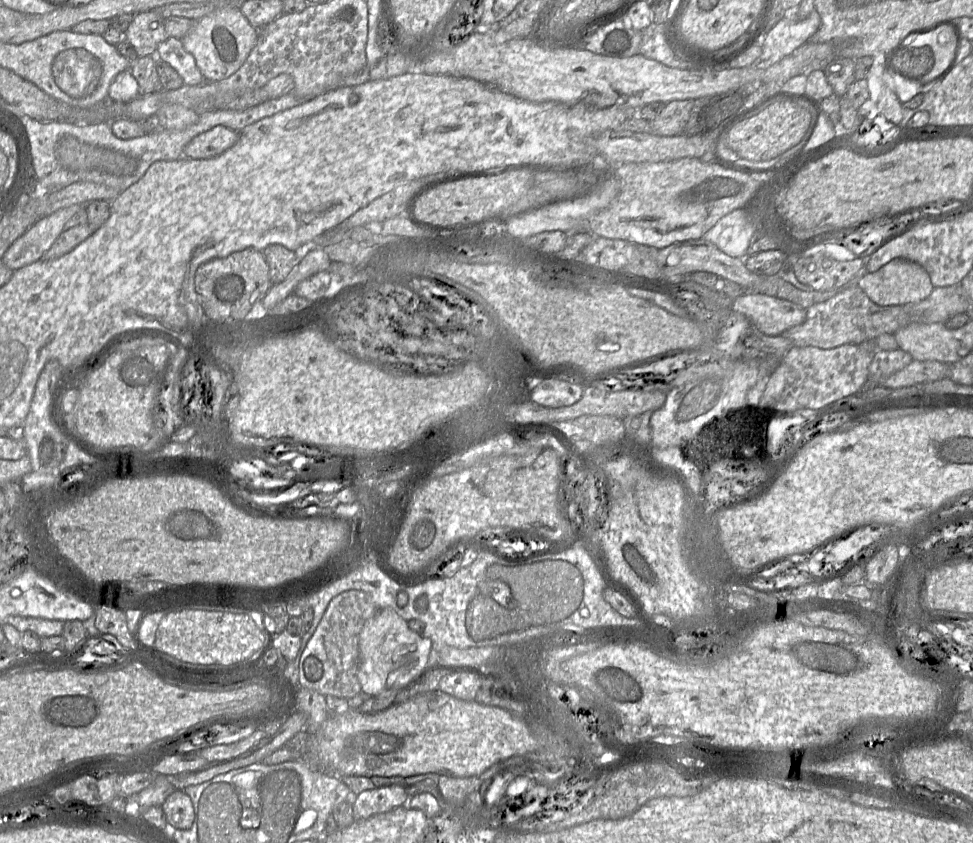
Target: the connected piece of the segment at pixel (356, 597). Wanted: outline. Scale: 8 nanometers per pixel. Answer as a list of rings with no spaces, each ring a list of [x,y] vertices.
[[[361,590],[344,591],[334,597],[300,655],[298,686],[314,690],[324,696],[331,695],[344,699],[361,693],[361,685],[358,680],[360,632],[365,622],[372,618],[377,611],[371,596]]]

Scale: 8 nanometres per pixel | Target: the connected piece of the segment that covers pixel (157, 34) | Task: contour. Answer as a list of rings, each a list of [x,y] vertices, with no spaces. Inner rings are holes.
[[[156,11],[134,14],[132,22],[123,35],[139,57],[151,56],[158,45],[168,38],[165,18]]]

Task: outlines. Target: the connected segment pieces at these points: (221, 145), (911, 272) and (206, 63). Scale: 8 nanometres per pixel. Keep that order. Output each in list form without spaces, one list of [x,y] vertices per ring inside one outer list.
[[[215,126],[190,140],[183,149],[183,155],[192,159],[213,158],[232,147],[238,137],[239,131],[224,126]]]
[[[895,258],[879,270],[866,273],[858,286],[880,306],[916,302],[934,289],[925,268],[905,258]]]
[[[226,5],[210,14],[194,20],[194,24],[181,39],[184,49],[190,53],[207,82],[224,80],[234,74],[246,61],[259,37],[259,30],[253,27],[241,12],[238,5]]]

